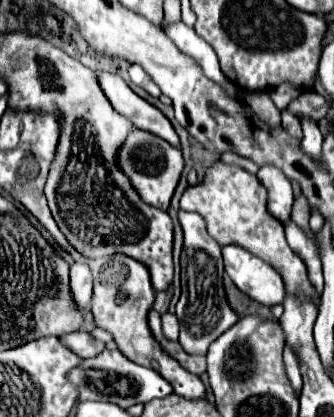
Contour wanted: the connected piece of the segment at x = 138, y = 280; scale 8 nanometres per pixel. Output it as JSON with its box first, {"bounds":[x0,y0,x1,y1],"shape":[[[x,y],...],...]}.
{"bounds":[87,254,205,398],"shape":[[[121,254],[121,264],[117,264],[121,268],[115,268],[113,272],[111,272],[111,268],[99,266],[97,260],[87,260],[87,262],[93,270],[93,282],[95,282],[91,310],[95,314],[97,326],[105,328],[107,332],[111,332],[115,336],[119,350],[129,360],[133,360],[139,366],[159,372],[173,386],[175,394],[179,394],[183,398],[205,398],[205,386],[199,380],[199,376],[187,372],[185,368],[179,368],[179,364],[167,352],[163,352],[161,344],[153,338],[153,334],[149,330],[147,316],[155,302],[155,290],[151,286],[149,268],[143,262],[133,260],[125,254]]]}

